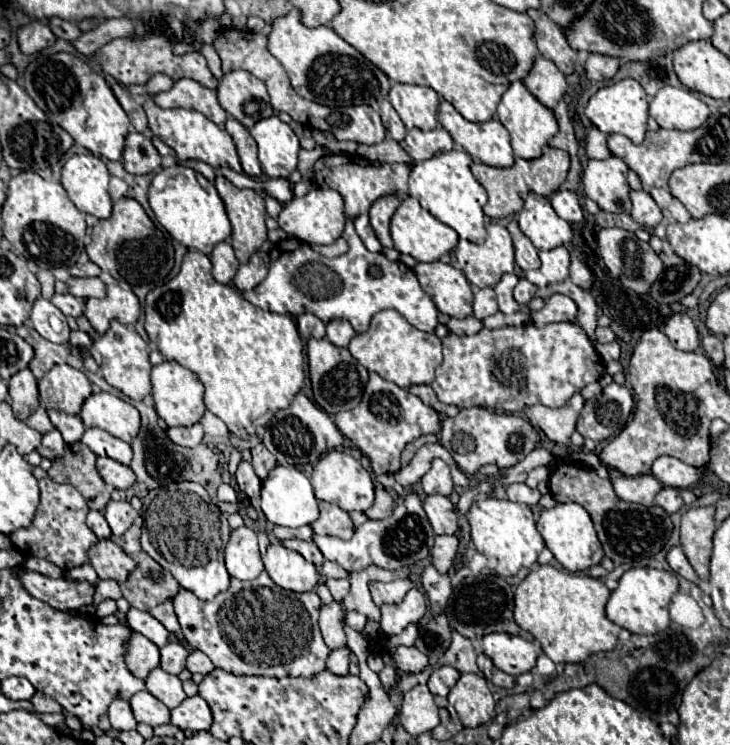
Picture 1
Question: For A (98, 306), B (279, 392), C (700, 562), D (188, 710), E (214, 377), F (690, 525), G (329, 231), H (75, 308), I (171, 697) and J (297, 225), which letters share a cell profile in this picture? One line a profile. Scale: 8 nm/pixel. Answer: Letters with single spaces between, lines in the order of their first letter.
A
B E
C F
D
G J
H
I

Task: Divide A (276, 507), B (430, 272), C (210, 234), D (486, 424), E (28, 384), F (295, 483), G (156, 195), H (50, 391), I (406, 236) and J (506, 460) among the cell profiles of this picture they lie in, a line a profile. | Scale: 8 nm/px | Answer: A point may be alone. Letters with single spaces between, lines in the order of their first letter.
A F
B
C G
D J
E
H
I

